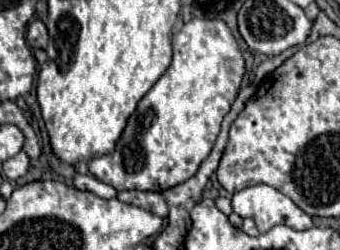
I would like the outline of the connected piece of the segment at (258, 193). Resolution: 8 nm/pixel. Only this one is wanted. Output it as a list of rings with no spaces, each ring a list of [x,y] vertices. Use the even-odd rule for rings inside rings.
[[[253,185],[233,195],[231,207],[241,217],[251,217],[259,233],[267,233],[275,225],[287,225],[295,231],[313,227],[313,219],[301,211],[287,195],[271,185]]]

